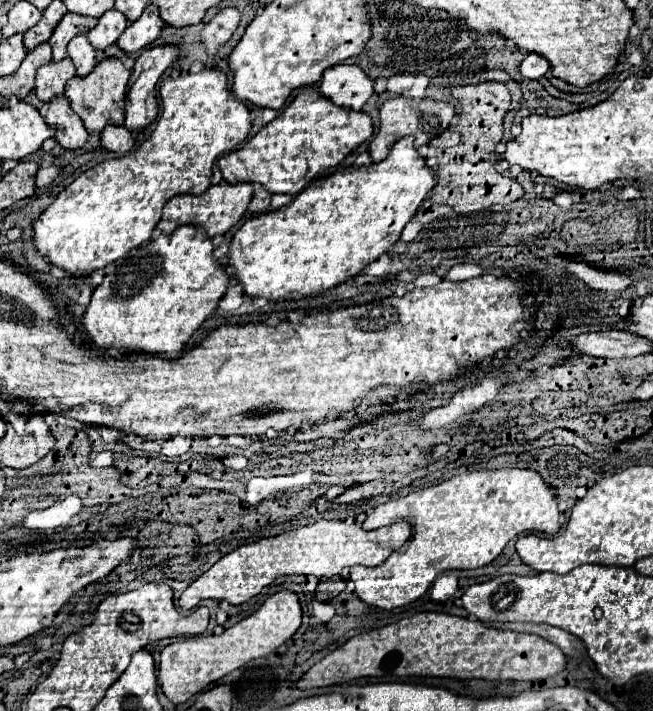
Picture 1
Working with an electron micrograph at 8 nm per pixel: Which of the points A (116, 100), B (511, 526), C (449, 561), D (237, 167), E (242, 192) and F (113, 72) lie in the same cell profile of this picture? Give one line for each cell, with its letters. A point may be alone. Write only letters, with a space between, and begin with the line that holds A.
A F
B C
D
E

